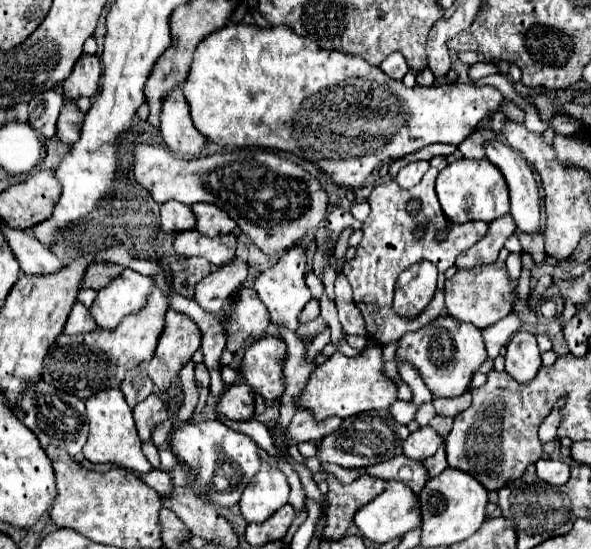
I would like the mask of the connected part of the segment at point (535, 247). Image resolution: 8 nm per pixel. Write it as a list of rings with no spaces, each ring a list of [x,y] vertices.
[[[516,230],[516,236],[518,236],[523,250],[528,251],[531,256],[534,256],[534,260],[538,264],[546,260],[543,234],[540,234],[540,232],[538,234],[524,234],[524,232]]]

